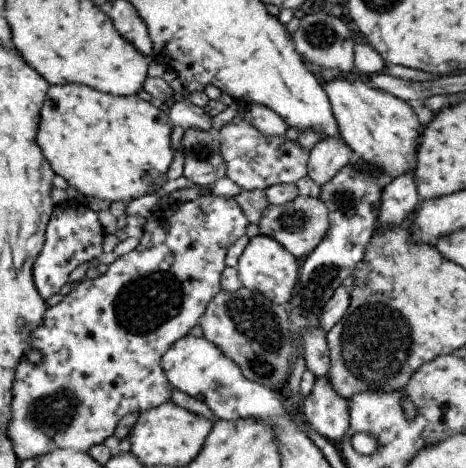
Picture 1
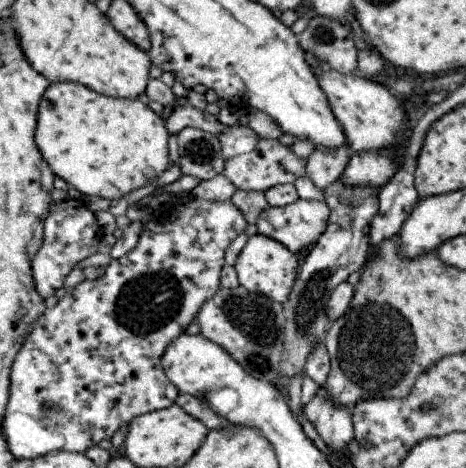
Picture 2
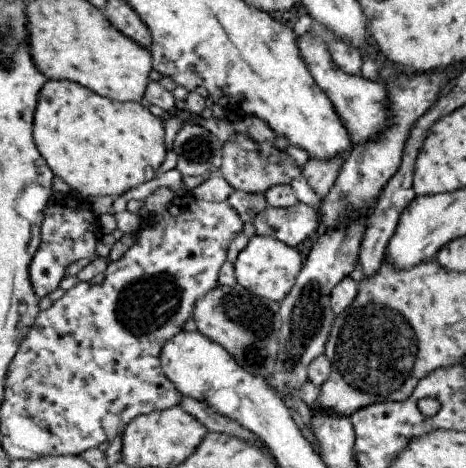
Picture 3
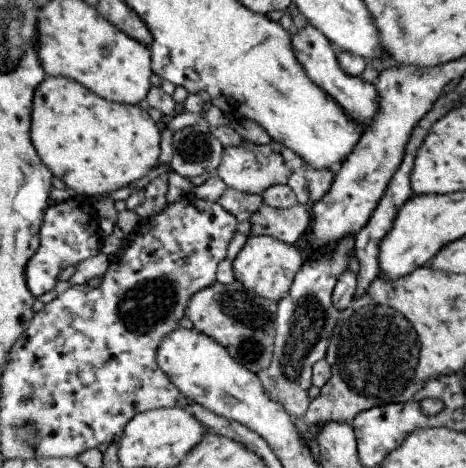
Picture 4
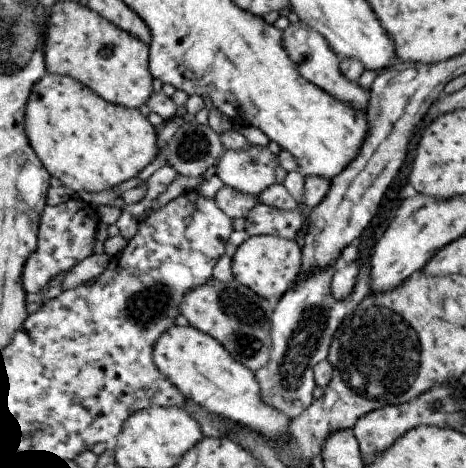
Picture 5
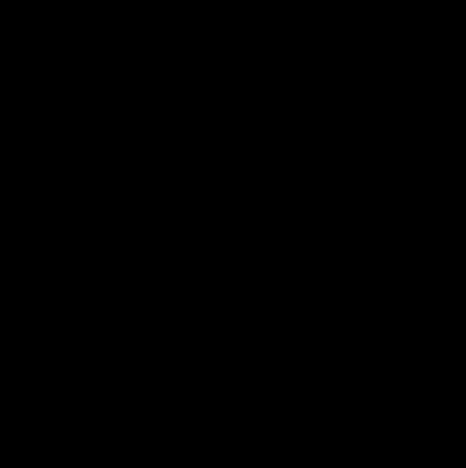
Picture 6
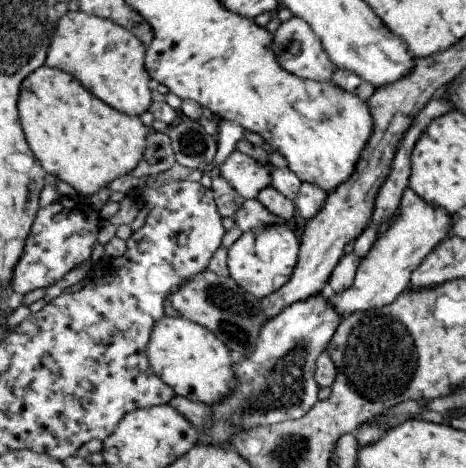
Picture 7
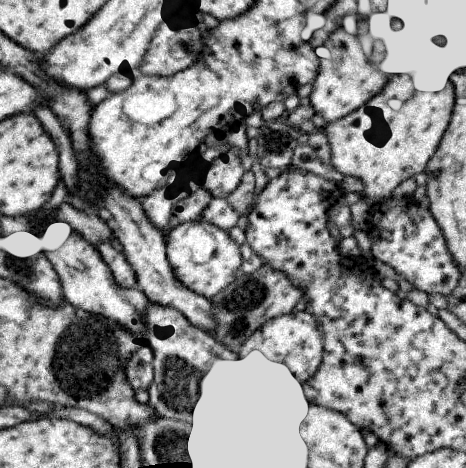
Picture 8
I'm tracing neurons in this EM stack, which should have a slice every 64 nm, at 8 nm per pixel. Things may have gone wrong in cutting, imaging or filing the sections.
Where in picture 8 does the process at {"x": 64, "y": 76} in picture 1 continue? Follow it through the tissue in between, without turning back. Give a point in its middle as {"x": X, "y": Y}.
{"x": 353, "y": 63}

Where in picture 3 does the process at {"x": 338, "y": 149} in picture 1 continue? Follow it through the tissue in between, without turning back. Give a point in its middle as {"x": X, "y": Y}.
{"x": 323, "y": 176}

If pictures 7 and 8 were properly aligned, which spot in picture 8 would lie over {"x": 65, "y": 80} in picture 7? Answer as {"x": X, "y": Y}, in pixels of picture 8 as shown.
{"x": 400, "y": 80}

